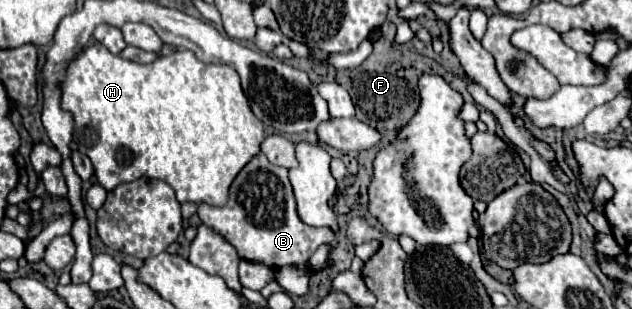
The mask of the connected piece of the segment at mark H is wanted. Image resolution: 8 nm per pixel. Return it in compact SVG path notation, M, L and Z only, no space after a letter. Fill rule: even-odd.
M96 42L68 66L62 108L74 114L74 142L78 144L78 152L92 160L94 176L102 188L114 190L140 176L158 178L174 188L180 204L206 202L224 206L232 180L260 152L264 140L264 124L252 114L236 70L204 64L190 50L160 56L152 64L138 64L112 54Z

